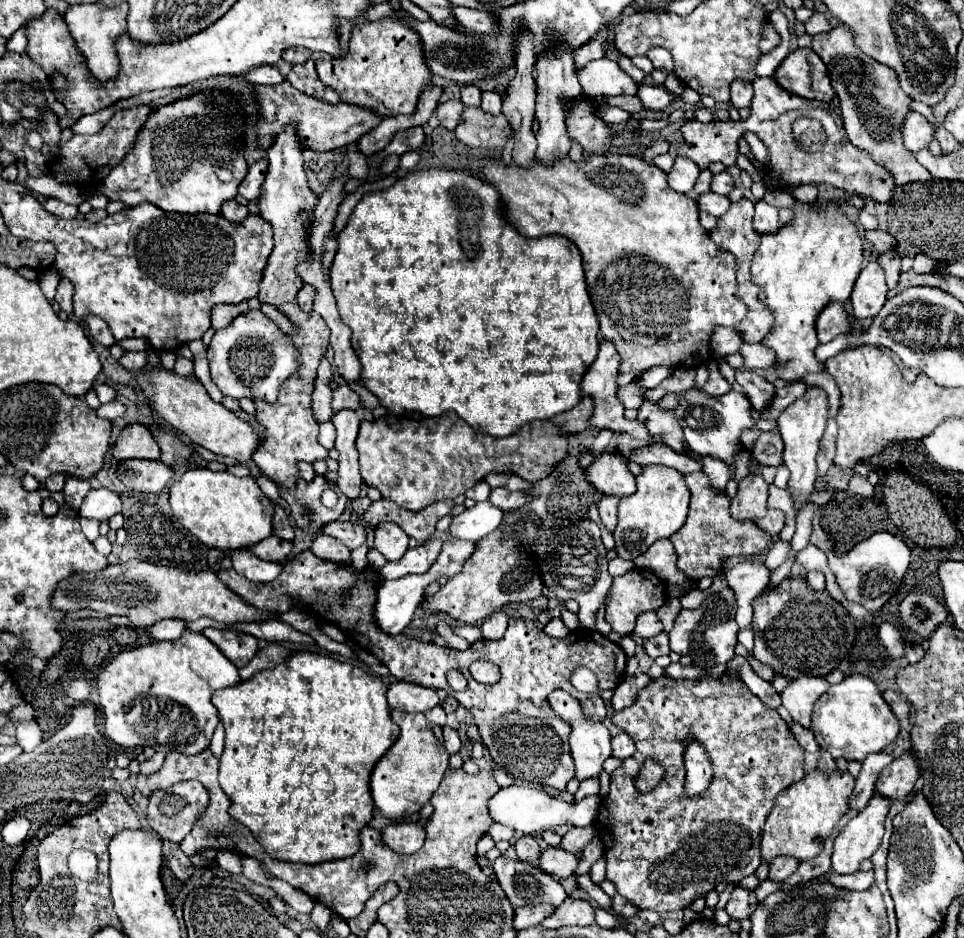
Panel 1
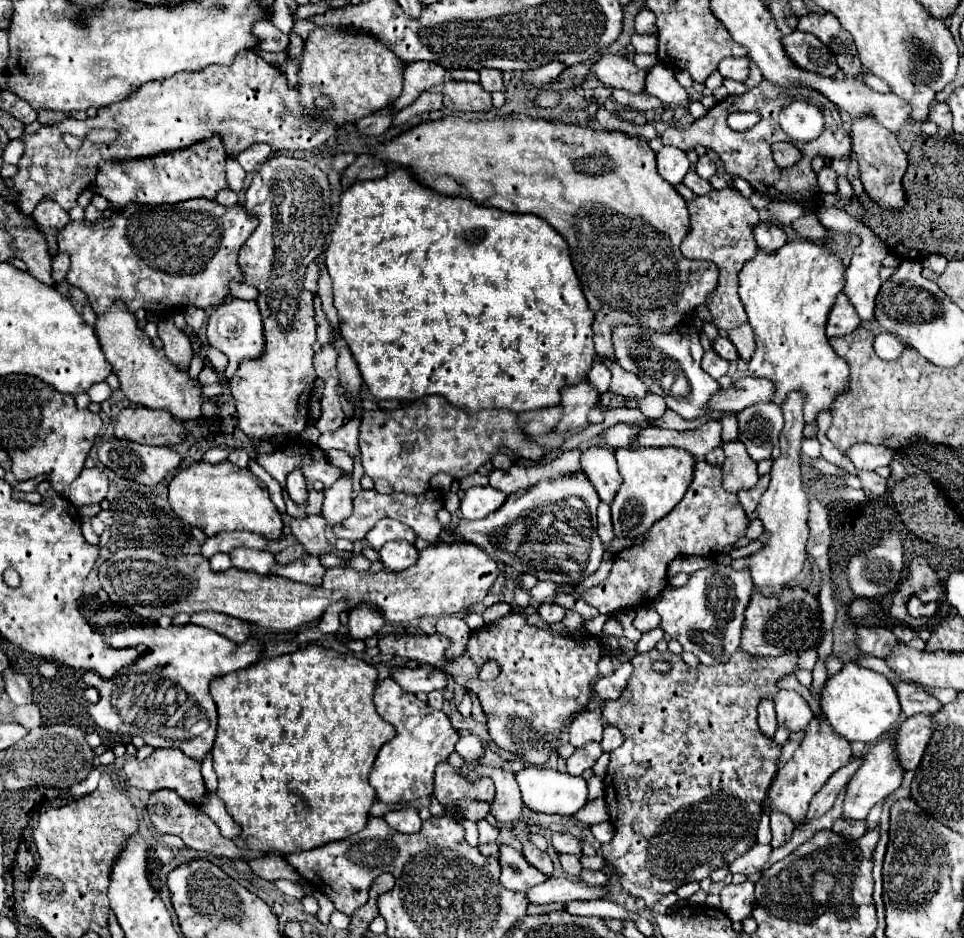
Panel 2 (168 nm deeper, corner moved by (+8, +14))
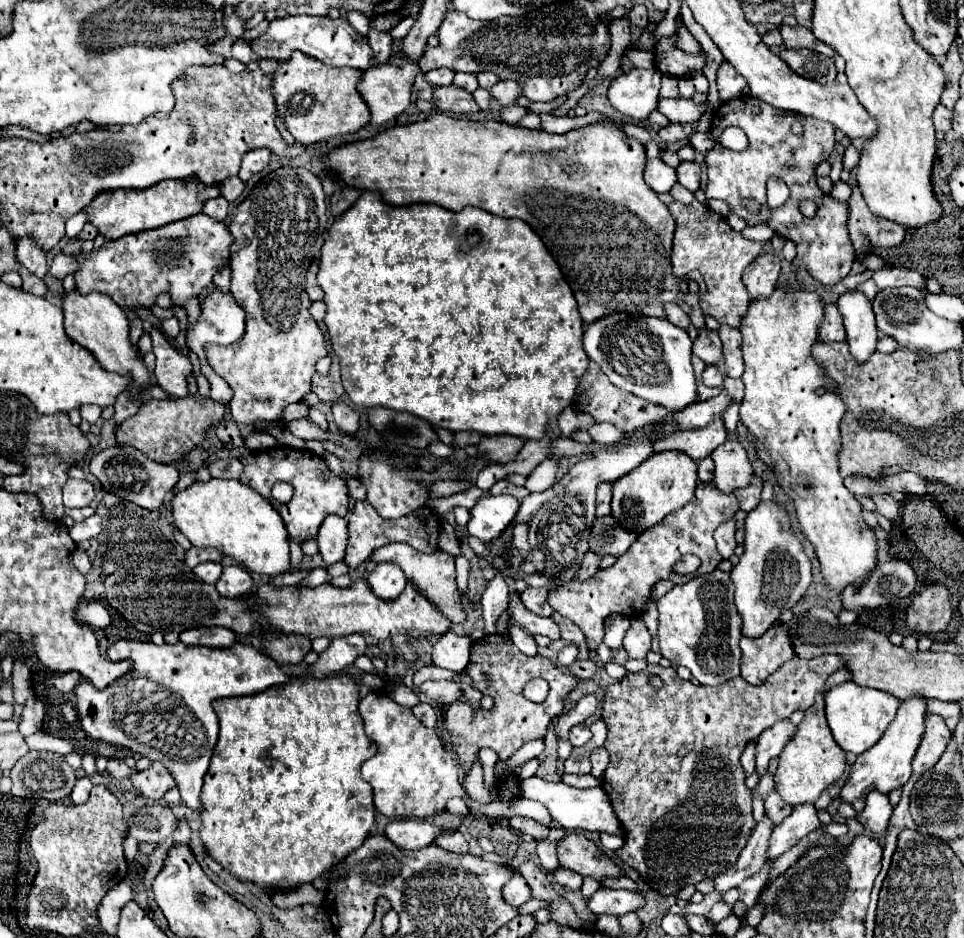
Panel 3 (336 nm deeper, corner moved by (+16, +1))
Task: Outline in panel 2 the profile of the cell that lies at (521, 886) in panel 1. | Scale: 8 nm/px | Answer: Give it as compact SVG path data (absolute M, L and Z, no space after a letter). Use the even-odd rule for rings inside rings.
M500 846L498 858L502 864L500 882L504 888L514 890L514 892L526 892L532 886L546 882L546 876L540 874L534 866L530 866L518 850L514 850L510 846Z

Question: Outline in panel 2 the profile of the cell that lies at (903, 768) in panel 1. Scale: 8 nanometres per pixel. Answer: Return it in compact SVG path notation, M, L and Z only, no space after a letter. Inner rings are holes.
M916 714L906 718L896 730L896 752L904 770L914 770L934 732L932 714Z

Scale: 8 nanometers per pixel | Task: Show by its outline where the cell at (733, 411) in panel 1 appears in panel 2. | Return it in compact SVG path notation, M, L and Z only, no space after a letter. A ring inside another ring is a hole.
M624 324L612 328L612 344L616 362L624 370L634 372L648 386L650 392L662 396L670 410L674 410L686 420L696 420L698 416L704 414L708 398L718 390L718 382L702 370L701 360L704 350L700 346L700 336L696 330L684 330L682 326L678 326L672 328L670 332L656 332L650 328ZM678 376L684 376L688 382L688 394L684 396L672 394L672 386Z

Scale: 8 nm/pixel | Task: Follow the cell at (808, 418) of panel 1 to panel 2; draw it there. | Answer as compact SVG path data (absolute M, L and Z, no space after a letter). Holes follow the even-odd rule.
M788 394L788 402L782 406L784 414L784 430L780 434L780 448L782 454L774 460L772 466L772 480L768 490L762 494L758 504L758 518L764 526L764 534L768 534L768 542L754 554L746 558L732 560L734 570L750 570L750 578L756 590L766 596L774 598L784 590L804 568L806 562L806 540L808 540L808 498L802 490L802 476L800 476L800 442L804 430L802 418L802 402L800 394Z

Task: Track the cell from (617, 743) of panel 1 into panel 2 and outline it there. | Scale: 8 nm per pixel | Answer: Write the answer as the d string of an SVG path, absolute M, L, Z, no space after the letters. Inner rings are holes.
M606 726L600 744L602 744L602 750L604 750L604 752L612 752L612 750L616 750L616 748L622 744L622 740L624 740L624 738L622 738L620 730L616 730L614 726Z

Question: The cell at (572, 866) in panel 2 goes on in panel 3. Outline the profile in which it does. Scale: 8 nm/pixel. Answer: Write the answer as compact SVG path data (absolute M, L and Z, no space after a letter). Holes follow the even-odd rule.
M551 827L548 836L538 841L536 853L540 858L541 865L548 873L556 873L556 869L560 867L558 863L556 845L565 835L562 827Z

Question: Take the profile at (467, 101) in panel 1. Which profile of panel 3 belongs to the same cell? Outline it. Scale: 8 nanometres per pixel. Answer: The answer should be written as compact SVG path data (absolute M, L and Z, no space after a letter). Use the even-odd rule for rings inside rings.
M456 73L456 75L454 75L454 81L452 81L452 85L456 85L456 87L462 87L462 89L466 89L468 93L474 93L474 91L478 89L476 75L472 75L472 73Z

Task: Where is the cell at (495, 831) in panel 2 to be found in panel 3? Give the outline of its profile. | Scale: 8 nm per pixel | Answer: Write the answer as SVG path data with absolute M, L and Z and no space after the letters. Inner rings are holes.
M392 821L386 825L386 837L402 847L402 849L420 849L426 847L430 843L434 843L434 839L442 837L442 835L450 835L453 830L444 830L436 825L430 825L426 821Z

